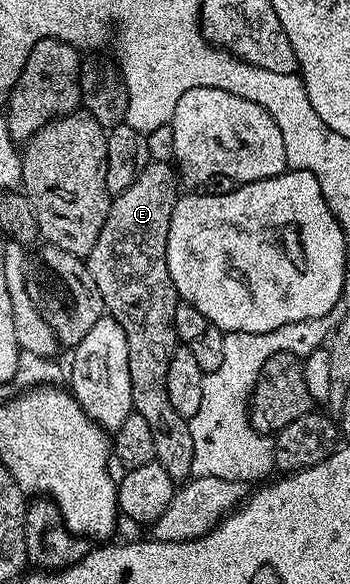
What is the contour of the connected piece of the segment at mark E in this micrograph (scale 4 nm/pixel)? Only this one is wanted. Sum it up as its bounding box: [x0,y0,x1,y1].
[86,160,194,480]

